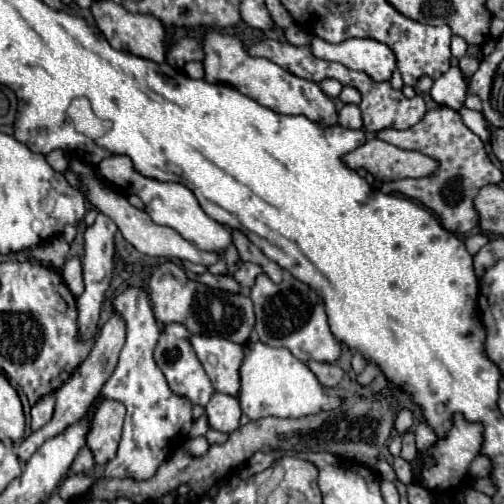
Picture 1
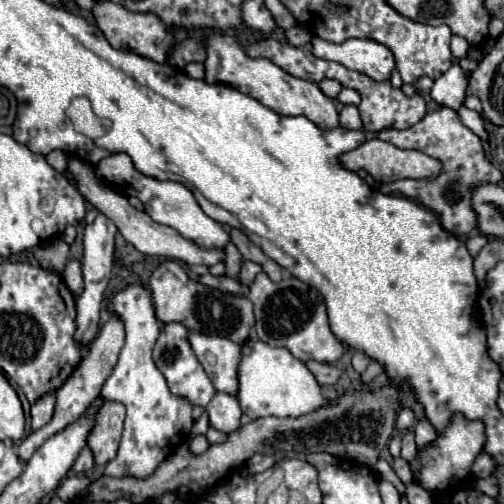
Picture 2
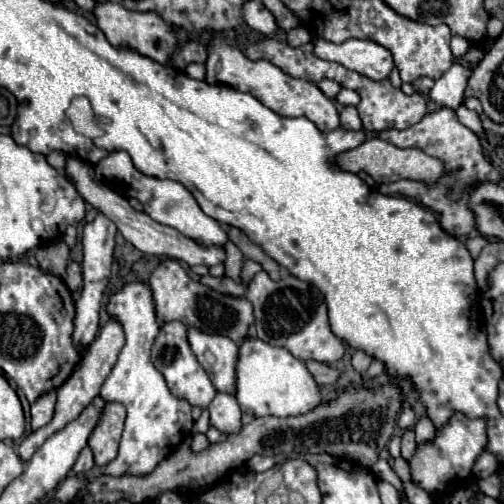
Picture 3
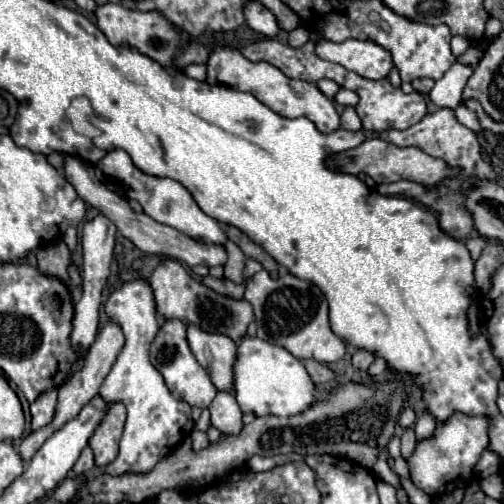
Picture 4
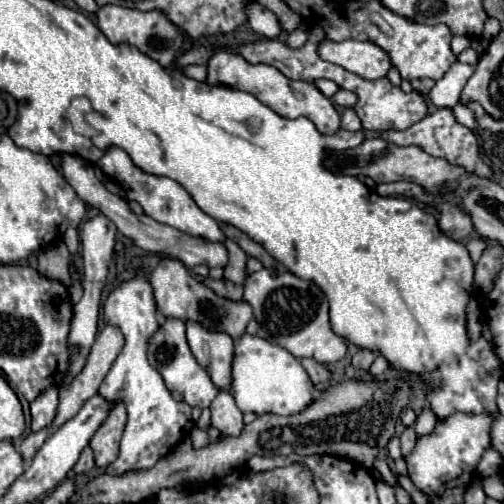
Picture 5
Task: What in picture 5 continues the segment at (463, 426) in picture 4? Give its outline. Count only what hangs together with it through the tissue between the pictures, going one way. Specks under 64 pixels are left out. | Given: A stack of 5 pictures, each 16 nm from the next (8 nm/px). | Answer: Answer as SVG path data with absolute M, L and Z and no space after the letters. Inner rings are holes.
M454 412L438 422L432 434L418 438L412 454L406 458L410 480L426 494L442 494L448 488L470 482L482 452L490 446L490 424L490 414L470 416L464 412Z

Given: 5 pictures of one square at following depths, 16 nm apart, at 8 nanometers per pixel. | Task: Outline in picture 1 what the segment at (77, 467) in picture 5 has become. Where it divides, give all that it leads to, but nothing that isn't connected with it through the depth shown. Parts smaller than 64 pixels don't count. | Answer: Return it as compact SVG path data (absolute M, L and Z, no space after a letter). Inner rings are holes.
M84 446L84 448L78 452L76 460L72 462L72 472L76 472L76 474L82 474L82 472L88 472L88 470L92 470L92 466L94 466L94 456L92 456L90 448L88 448L88 446Z

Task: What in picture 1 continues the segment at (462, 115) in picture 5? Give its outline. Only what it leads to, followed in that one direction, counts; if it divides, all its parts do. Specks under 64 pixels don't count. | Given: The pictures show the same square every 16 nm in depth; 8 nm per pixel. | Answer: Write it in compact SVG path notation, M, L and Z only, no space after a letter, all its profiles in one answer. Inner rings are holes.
M462 108L460 110L462 118L464 118L464 124L474 132L478 134L484 142L490 140L490 132L488 132L488 126L486 126L486 118L482 112L474 112L474 110L468 110L468 108Z

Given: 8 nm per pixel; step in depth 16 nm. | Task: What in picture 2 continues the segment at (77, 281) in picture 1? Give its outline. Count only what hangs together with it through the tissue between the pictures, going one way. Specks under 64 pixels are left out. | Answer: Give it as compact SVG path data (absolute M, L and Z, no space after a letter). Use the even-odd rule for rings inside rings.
M68 260L66 268L64 268L64 282L66 286L74 292L74 294L80 294L84 284L82 284L82 266L78 260Z

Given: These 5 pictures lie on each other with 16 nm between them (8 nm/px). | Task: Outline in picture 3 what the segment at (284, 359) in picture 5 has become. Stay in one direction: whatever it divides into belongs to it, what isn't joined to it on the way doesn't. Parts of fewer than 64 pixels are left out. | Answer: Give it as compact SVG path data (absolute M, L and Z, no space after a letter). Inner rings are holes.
M246 338L240 344L240 360L236 366L236 400L242 412L258 416L300 416L324 404L320 388L304 362L294 358L286 348L270 346L262 340Z

